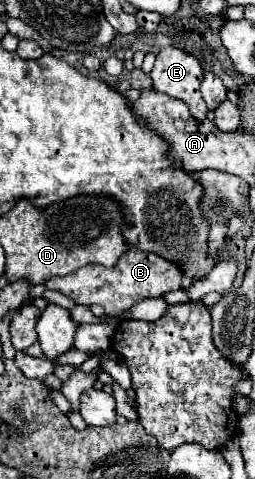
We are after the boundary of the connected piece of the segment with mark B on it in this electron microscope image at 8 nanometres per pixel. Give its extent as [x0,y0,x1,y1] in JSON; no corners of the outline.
[46,248,182,316]

